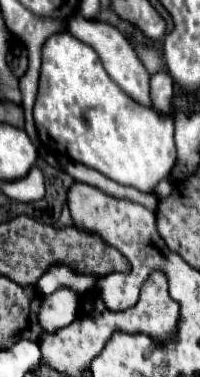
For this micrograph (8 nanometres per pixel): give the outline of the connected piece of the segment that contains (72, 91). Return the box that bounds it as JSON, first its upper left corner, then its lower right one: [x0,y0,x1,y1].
[33,32,175,192]

